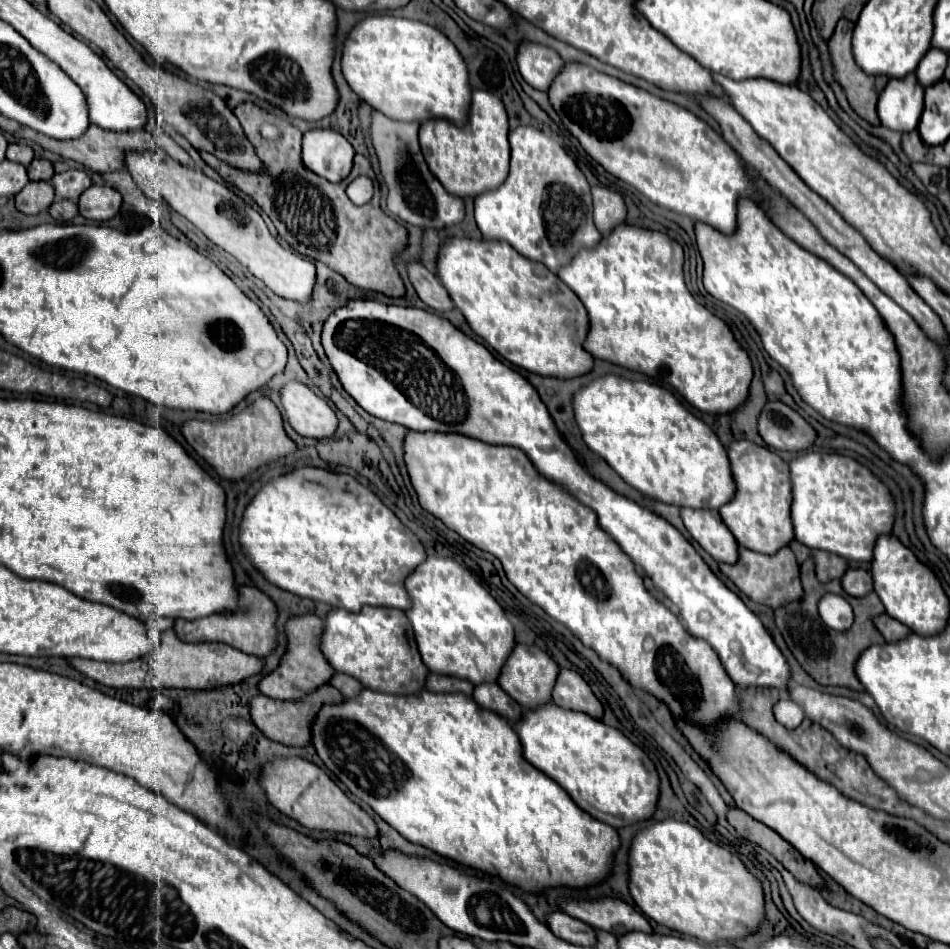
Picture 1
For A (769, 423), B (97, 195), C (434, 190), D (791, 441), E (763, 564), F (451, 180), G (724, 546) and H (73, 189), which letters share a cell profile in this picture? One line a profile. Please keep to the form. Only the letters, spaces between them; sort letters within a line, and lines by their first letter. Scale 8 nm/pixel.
A D
B
C
E
F
G
H

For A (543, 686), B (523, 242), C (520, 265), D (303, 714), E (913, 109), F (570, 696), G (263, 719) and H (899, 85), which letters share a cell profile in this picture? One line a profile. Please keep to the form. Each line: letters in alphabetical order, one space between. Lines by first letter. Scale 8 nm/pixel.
A
B
C
D G
E H
F

